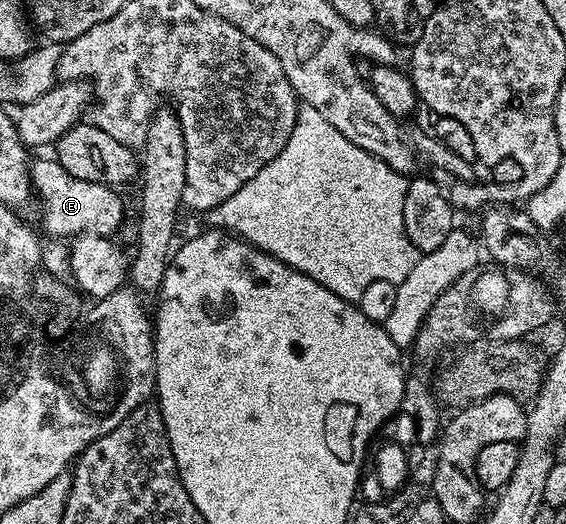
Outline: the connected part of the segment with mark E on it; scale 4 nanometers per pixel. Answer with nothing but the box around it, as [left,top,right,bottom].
[30,158,123,238]

